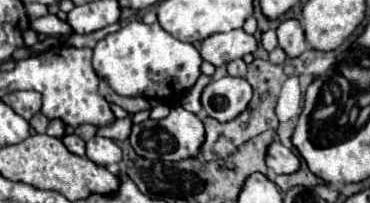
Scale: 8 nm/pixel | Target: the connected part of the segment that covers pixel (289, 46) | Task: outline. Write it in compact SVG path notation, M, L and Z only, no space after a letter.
M297 18L283 20L279 24L279 28L277 28L277 38L279 38L279 46L291 58L299 56L307 48L305 32L303 32L303 26L301 26L301 22Z

